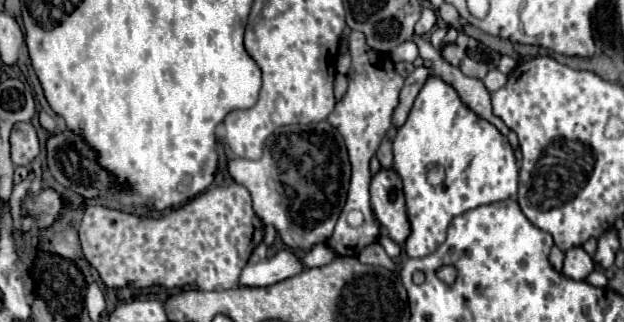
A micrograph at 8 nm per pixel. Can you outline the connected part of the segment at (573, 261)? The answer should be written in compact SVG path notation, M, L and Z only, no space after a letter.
M575 247L571 251L565 251L563 261L563 275L571 279L585 279L595 269L591 255L587 255L581 247Z

